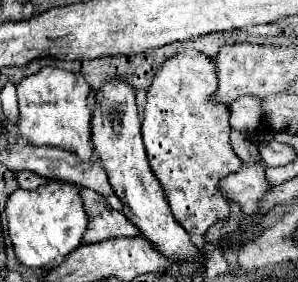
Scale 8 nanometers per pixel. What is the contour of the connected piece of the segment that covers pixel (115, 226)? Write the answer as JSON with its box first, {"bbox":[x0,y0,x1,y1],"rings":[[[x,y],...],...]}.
{"bbox":[78,185,138,243],"rings":[[[78,185],[84,211],[88,215],[88,229],[84,233],[84,243],[100,243],[114,237],[136,237],[138,227],[132,225],[122,211],[110,209],[106,199],[82,185]]]}

